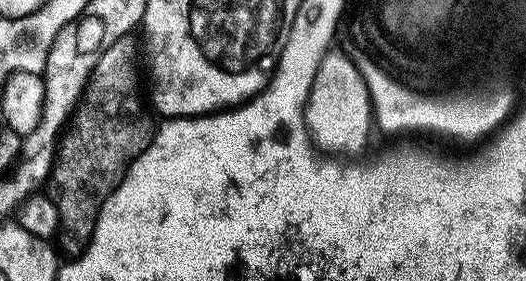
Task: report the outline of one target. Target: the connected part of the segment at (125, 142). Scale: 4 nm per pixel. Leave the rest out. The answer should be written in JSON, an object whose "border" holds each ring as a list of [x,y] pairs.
{"border":[[[115,43],[100,54],[80,106],[56,149],[56,164],[48,176],[46,195],[57,209],[59,230],[72,247],[79,248],[93,238],[102,205],[125,179],[130,161],[138,154],[136,143],[143,144],[150,135],[140,120],[139,101],[128,92],[132,87],[132,75],[128,72],[132,51],[126,44]]]}

